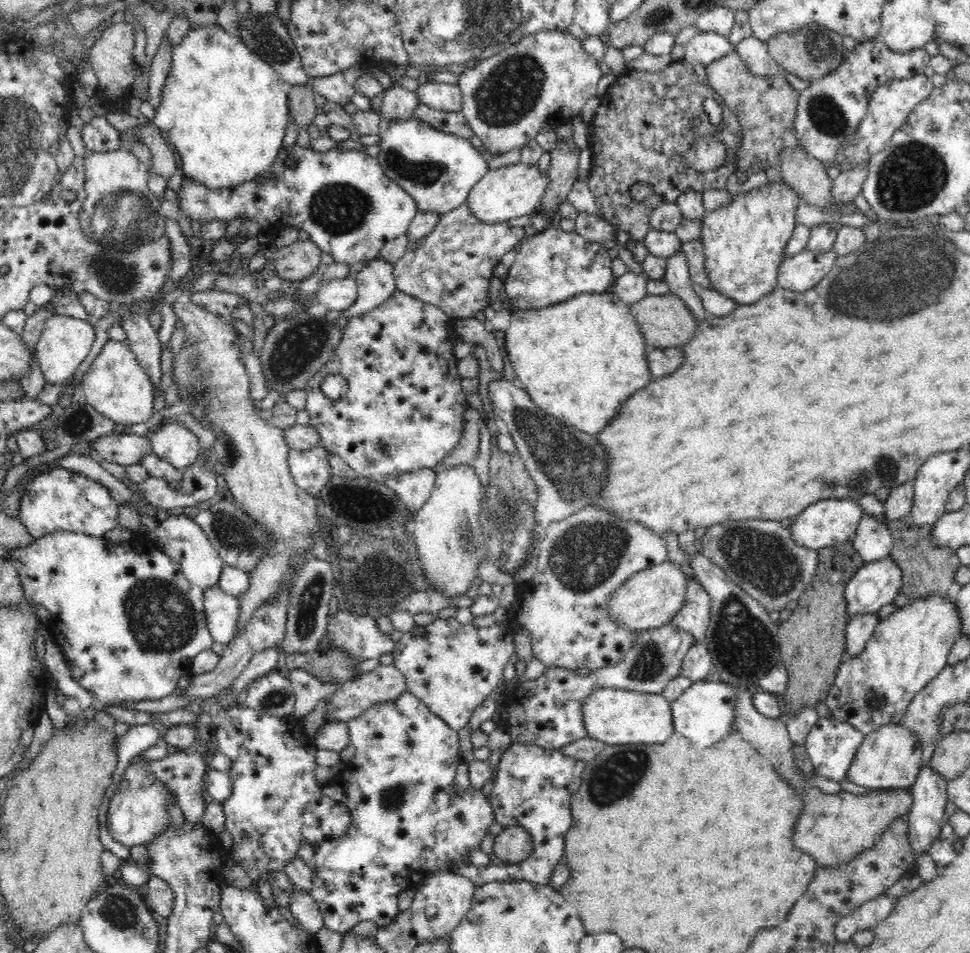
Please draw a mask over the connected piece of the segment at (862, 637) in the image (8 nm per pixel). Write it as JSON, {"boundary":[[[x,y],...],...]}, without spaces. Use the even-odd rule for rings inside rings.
{"boundary":[[[878,614],[857,615],[850,619],[845,629],[845,655],[858,656],[879,622]]]}

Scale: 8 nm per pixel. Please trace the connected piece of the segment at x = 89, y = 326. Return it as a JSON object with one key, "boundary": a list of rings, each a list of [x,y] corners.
{"boundary":[[[56,314],[46,320],[42,334],[34,348],[37,362],[43,371],[46,382],[54,384],[70,378],[82,364],[84,358],[90,354],[96,335],[94,324],[87,320]]]}

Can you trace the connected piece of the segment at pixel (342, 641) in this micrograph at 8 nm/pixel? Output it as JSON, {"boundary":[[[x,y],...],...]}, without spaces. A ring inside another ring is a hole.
{"boundary":[[[333,609],[326,633],[333,648],[341,648],[354,660],[379,658],[396,646],[390,636],[380,633],[375,615],[363,616],[354,610]]]}

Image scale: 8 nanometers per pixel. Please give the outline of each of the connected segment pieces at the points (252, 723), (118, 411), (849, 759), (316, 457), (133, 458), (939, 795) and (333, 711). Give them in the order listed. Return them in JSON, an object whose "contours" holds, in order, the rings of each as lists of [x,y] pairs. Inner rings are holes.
{"contours":[[[[236,704],[230,707],[222,707],[216,716],[211,716],[212,721],[209,721],[209,729],[213,740],[216,740],[218,745],[218,750],[223,753],[227,758],[232,761],[232,768],[227,772],[227,775],[231,778],[231,795],[222,803],[224,814],[226,815],[225,828],[232,836],[233,844],[230,849],[223,852],[224,856],[232,857],[235,856],[235,860],[241,864],[242,868],[246,872],[246,876],[250,878],[253,882],[264,879],[264,872],[284,872],[284,866],[294,860],[294,858],[299,858],[298,850],[302,844],[310,844],[314,849],[318,848],[322,842],[326,840],[332,840],[332,838],[338,838],[346,834],[348,827],[351,824],[351,814],[346,808],[345,804],[341,801],[335,801],[333,797],[322,796],[322,784],[318,783],[316,779],[315,770],[317,767],[317,746],[312,738],[306,735],[305,728],[303,726],[301,719],[296,719],[292,714],[286,717],[274,717],[268,714],[260,714],[259,711],[252,709],[248,706],[246,708],[237,707]]],[[[108,340],[83,375],[80,386],[88,403],[116,424],[140,424],[153,416],[155,392],[152,381],[125,342]]],[[[829,715],[820,717],[807,734],[804,744],[815,774],[836,782],[842,780],[842,778],[847,778],[848,769],[854,762],[864,737],[863,732],[856,730],[856,728],[846,724],[846,722],[836,720]]],[[[318,443],[317,445],[310,447],[309,449],[289,450],[287,463],[289,464],[292,479],[296,481],[296,485],[300,486],[300,489],[302,489],[302,491],[306,491],[306,493],[314,496],[316,499],[321,496],[323,489],[326,485],[329,484],[329,481],[332,479],[333,476],[333,472],[330,470],[330,461],[328,461],[328,458],[330,458],[330,454],[331,452],[324,446],[324,443]]],[[[112,433],[101,436],[89,442],[92,451],[90,455],[95,460],[105,460],[106,462],[116,462],[122,466],[130,466],[140,462],[144,453],[154,453],[151,447],[151,439],[146,436],[138,436],[136,434]]],[[[928,765],[921,769],[909,788],[913,804],[906,816],[907,835],[916,859],[929,850],[934,838],[940,836],[942,816],[949,800],[947,782]]],[[[393,663],[388,665],[378,665],[374,670],[361,674],[355,680],[348,680],[348,682],[341,685],[330,698],[326,699],[327,715],[334,718],[334,720],[342,720],[348,722],[361,715],[365,710],[378,704],[378,702],[386,702],[386,700],[394,700],[402,696],[406,692],[405,676],[396,668]]]]}

